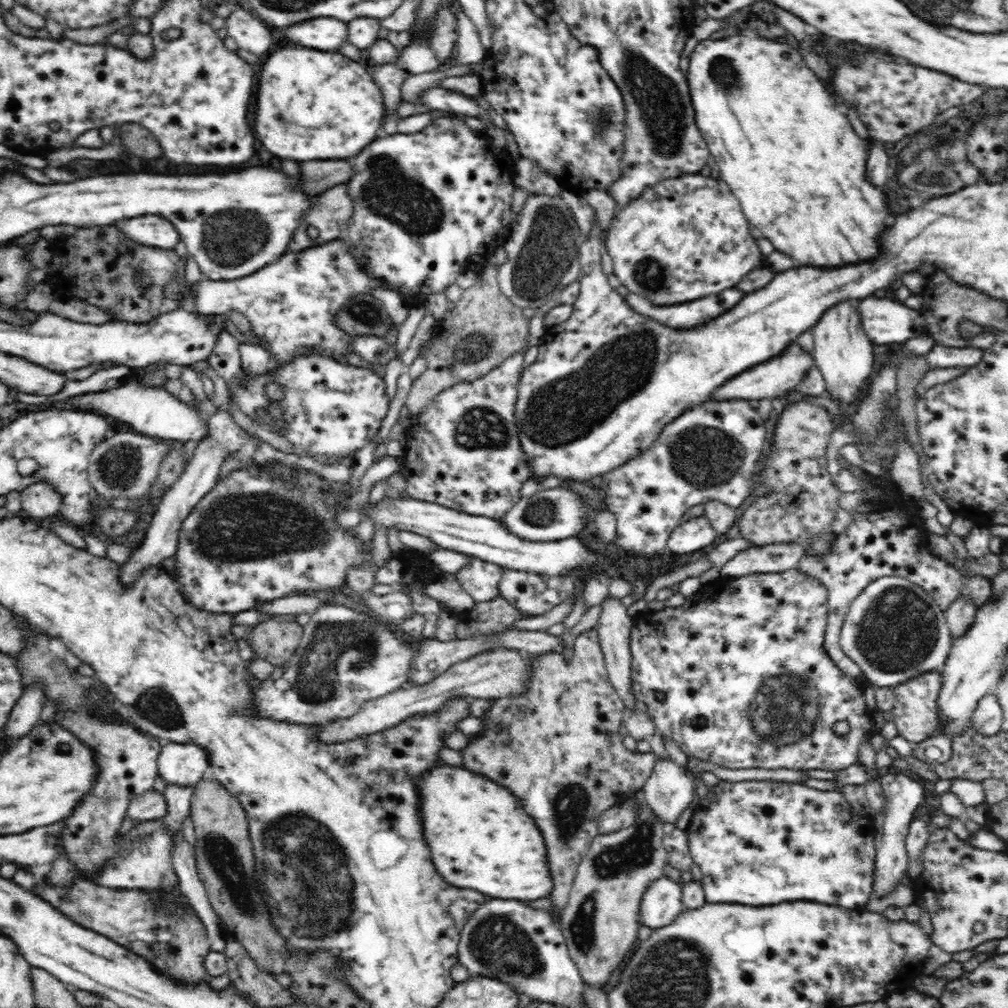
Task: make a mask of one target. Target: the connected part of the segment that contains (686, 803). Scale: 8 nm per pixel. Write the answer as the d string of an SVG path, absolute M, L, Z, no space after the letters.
M664 754L662 759L657 758L654 771L642 791L646 805L652 809L652 813L654 813L662 823L668 824L676 824L682 812L690 806L693 797L696 795L691 772L679 768L676 763L672 762L667 754Z

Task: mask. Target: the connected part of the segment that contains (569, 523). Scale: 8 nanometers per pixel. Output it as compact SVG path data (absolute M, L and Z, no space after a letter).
M555 487L553 489L538 490L531 497L521 497L514 506L501 518L502 524L510 530L514 536L522 540L554 543L576 536L580 530L586 527L588 515L587 507L582 497L574 493L572 489Z

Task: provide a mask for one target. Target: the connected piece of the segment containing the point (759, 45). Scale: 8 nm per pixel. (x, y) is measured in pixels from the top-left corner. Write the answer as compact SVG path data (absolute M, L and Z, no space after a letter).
M740 31L740 35L730 38L702 40L700 44L696 44L689 59L690 67L686 73L686 81L688 81L690 98L694 107L694 120L718 164L721 179L739 200L743 215L749 224L758 228L764 238L772 242L775 250L790 256L797 266L826 266L827 268L834 266L834 269L838 269L839 266L860 265L878 258L880 256L880 240L878 238L888 228L886 218L890 216L890 210L888 210L888 202L886 202L884 194L876 186L872 186L864 174L866 158L868 158L866 142L856 136L848 118L842 112L838 112L838 108L834 106L832 94L828 94L828 90L822 86L822 82L804 64L798 50L790 44L778 44L778 41L774 42L774 39L766 39L755 33Z

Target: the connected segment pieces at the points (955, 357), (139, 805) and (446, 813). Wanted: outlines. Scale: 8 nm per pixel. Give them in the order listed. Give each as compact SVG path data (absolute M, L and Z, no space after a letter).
M937 344L924 355L932 369L976 366L982 356L984 350L979 348L950 348Z
M150 789L135 796L130 802L126 817L134 822L162 820L168 814L168 804L164 793Z
M439 762L421 777L418 799L421 801L420 819L424 840L430 847L434 866L446 883L457 889L478 890L482 894L502 900L530 901L550 896L554 882L548 867L548 854L542 831L508 789L464 767L452 767Z

